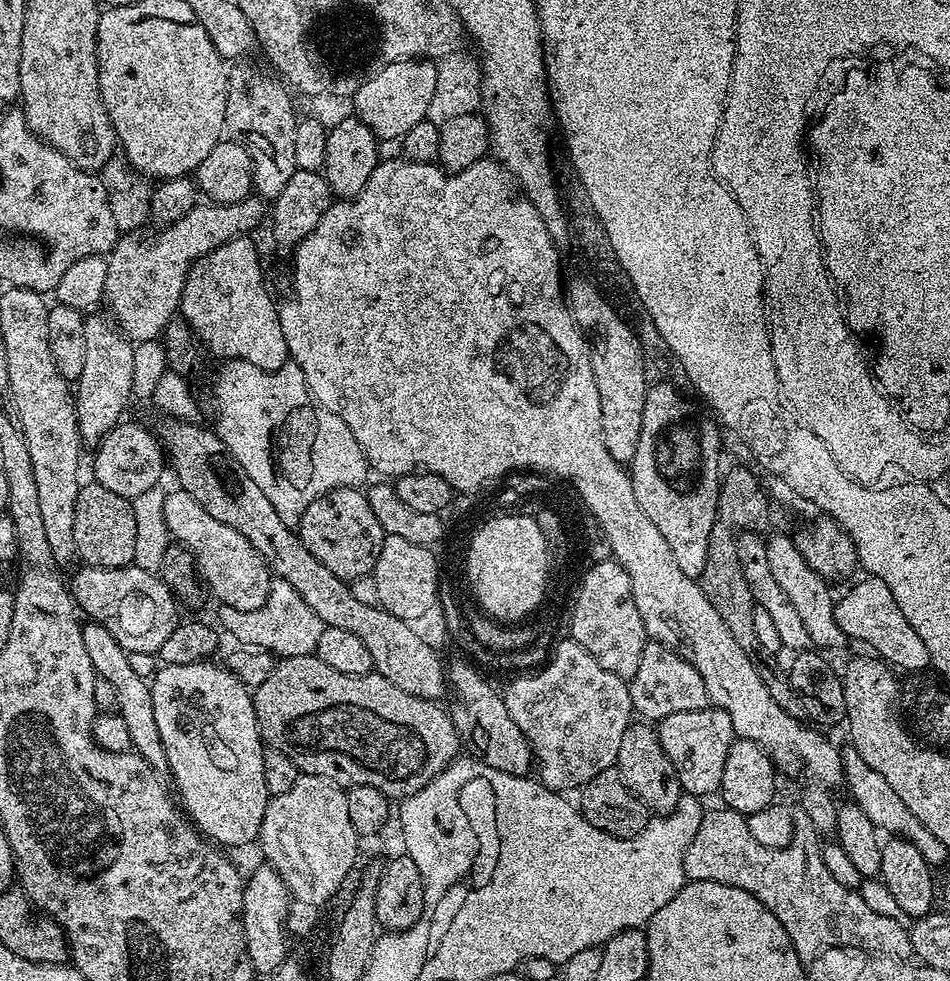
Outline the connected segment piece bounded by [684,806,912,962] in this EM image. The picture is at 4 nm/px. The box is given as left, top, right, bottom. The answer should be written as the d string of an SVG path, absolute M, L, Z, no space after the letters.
M719 806L705 811L702 826L698 826L698 834L690 842L684 859L684 874L688 880L702 882L722 882L726 886L738 886L738 890L746 890L746 894L754 894L778 922L782 922L782 930L790 938L798 958L805 962L817 960L826 950L831 948L857 948L863 952L871 952L877 956L893 958L908 958L912 956L912 943L908 937L908 928L903 923L895 921L884 914L870 910L863 901L859 891L854 888L844 888L842 882L837 882L822 863L822 837L817 832L814 822L802 814L794 818L794 838L790 846L771 848L762 846L750 835L748 818L733 808Z

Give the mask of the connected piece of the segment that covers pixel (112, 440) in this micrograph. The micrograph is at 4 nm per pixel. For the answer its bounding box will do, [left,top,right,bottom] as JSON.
[92,422,166,498]

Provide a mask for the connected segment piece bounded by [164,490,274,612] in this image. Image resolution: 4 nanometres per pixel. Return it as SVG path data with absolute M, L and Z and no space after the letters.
M182 490L169 491L164 497L164 518L168 527L168 535L175 543L187 548L196 562L196 570L200 579L217 596L223 607L233 608L239 612L256 610L266 602L270 594L273 575L269 572L262 554L238 534L230 526L218 522L218 518L206 514L190 494Z

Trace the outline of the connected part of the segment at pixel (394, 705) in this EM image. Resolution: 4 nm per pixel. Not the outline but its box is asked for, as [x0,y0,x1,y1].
[252,654,462,798]

